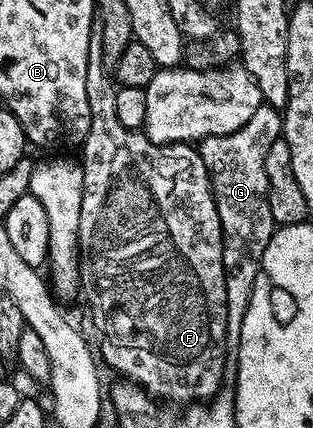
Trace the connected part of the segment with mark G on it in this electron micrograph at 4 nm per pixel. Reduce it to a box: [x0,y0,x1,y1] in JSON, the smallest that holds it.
[196,103,283,351]

